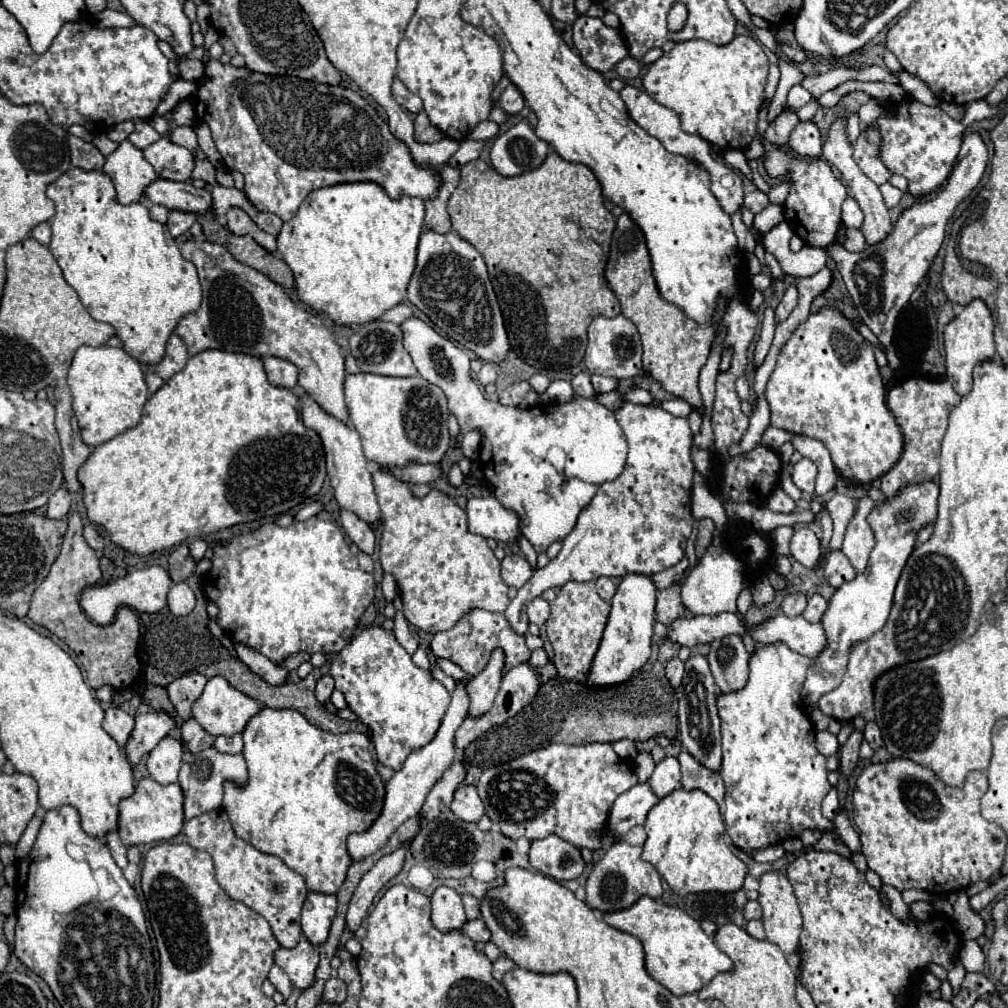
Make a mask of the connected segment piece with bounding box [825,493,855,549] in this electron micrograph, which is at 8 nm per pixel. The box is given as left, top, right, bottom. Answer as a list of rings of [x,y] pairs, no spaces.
[[[837,493],[833,499],[829,499],[825,503],[825,509],[829,511],[831,519],[833,519],[833,537],[831,537],[831,549],[839,549],[843,543],[843,533],[849,525],[849,519],[853,517],[855,511],[855,501],[849,499],[847,495]]]

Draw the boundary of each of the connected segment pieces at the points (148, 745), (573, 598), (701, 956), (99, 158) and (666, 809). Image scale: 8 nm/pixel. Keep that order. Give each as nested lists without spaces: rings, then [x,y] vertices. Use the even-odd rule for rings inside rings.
[[[143,713],[135,717],[135,727],[125,743],[123,751],[131,767],[137,767],[141,757],[149,753],[175,725],[175,719],[167,713]]]
[[[569,581],[561,587],[557,597],[551,601],[551,615],[545,623],[547,637],[553,643],[553,665],[561,677],[583,679],[589,673],[597,647],[601,643],[607,619],[611,613],[611,603],[601,599],[595,591],[595,583],[577,583]]]
[[[647,895],[637,899],[637,903],[633,903],[629,909],[603,913],[603,919],[607,919],[609,925],[627,931],[641,941],[645,949],[647,973],[657,983],[665,985],[673,995],[697,993],[717,973],[729,971],[733,967],[733,961],[723,951],[719,951],[711,937],[703,933],[699,921],[695,921],[685,911],[679,911],[679,907],[669,907]]]
[[[69,135],[69,151],[71,151],[71,163],[85,171],[101,169],[105,163],[105,157],[93,143],[83,141],[75,135]]]
[[[683,787],[665,795],[647,815],[647,841],[643,845],[643,859],[651,863],[657,873],[677,895],[721,891],[731,893],[743,887],[747,865],[727,847],[723,833],[725,823],[719,805],[701,789],[685,791]]]

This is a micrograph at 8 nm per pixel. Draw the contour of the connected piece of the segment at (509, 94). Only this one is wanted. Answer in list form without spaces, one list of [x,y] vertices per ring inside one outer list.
[[[509,85],[499,97],[499,107],[509,115],[517,115],[525,105],[527,105],[525,97],[519,91],[519,87],[515,87],[515,85]]]

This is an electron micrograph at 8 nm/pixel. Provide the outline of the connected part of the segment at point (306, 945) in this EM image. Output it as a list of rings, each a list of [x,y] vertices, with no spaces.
[[[305,937],[291,949],[279,947],[275,951],[275,963],[289,975],[295,987],[307,989],[315,979],[315,969],[319,963],[317,947],[313,947]]]

